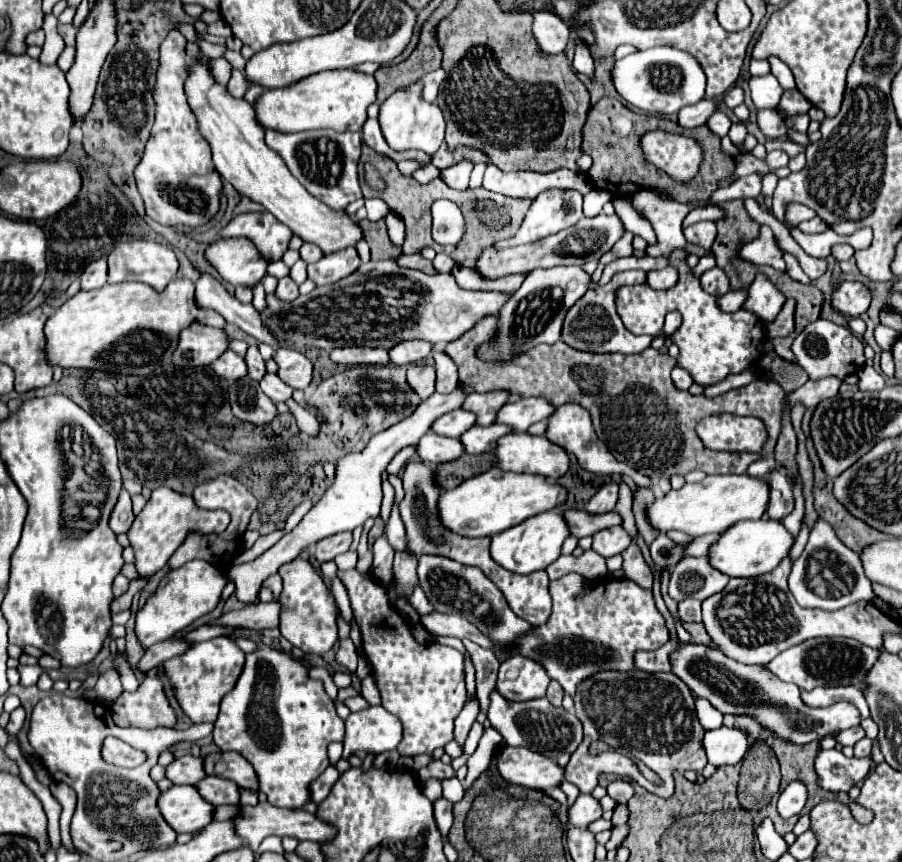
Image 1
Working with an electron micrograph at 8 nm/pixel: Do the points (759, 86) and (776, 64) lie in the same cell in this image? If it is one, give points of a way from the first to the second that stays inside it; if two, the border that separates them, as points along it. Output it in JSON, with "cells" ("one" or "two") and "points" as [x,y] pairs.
{"cells":"two","points":[[770,72],[773,73],[775,77],[777,77],[784,91]]}

